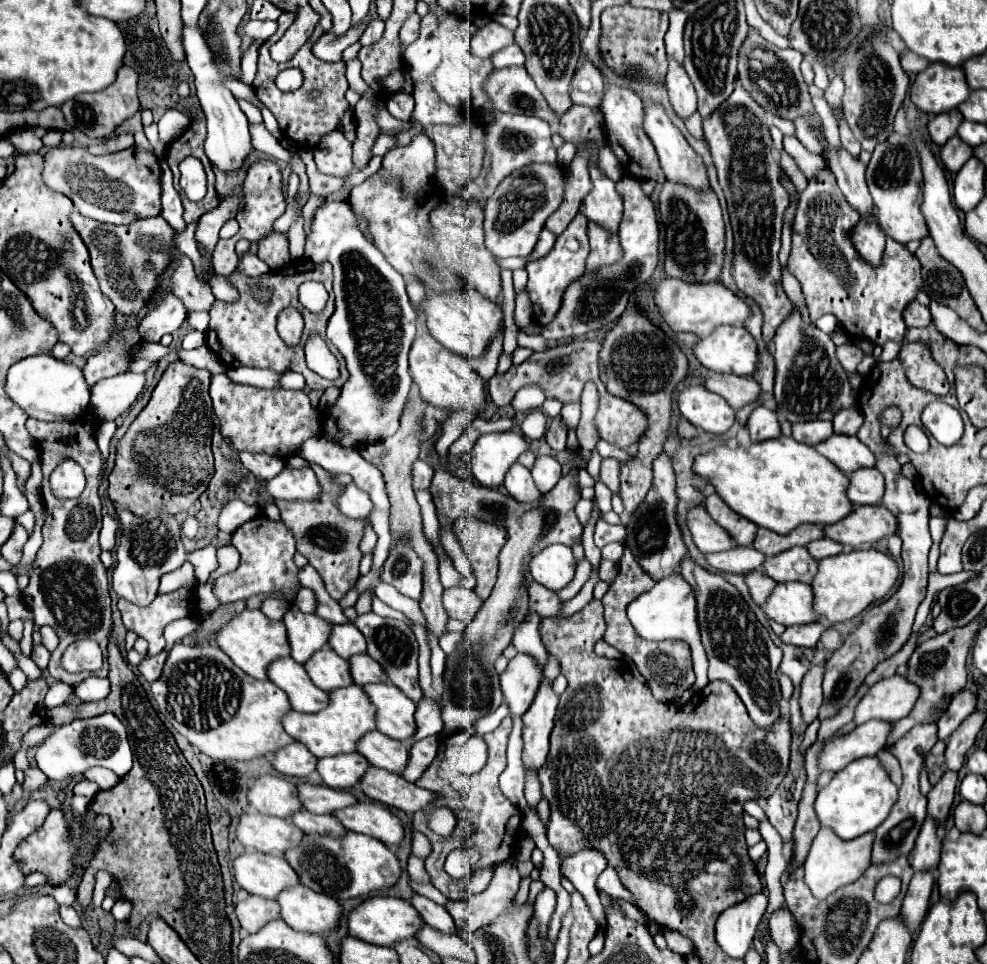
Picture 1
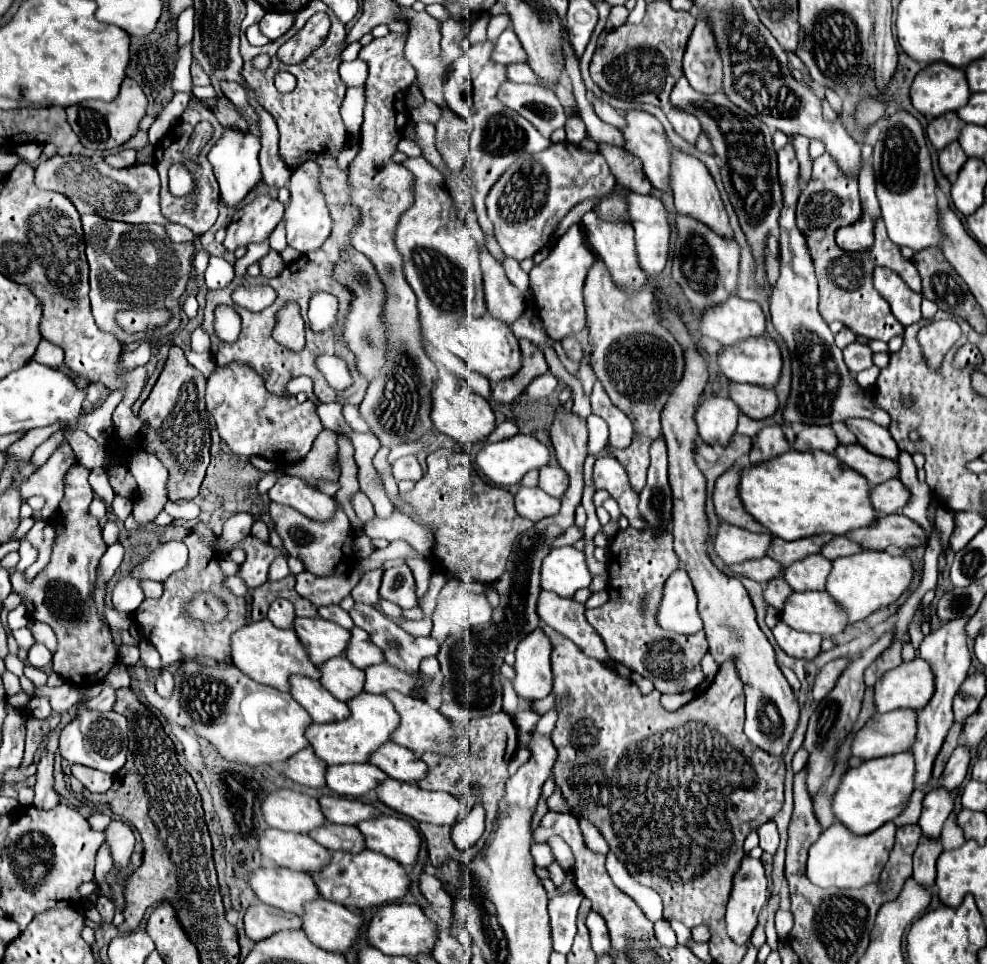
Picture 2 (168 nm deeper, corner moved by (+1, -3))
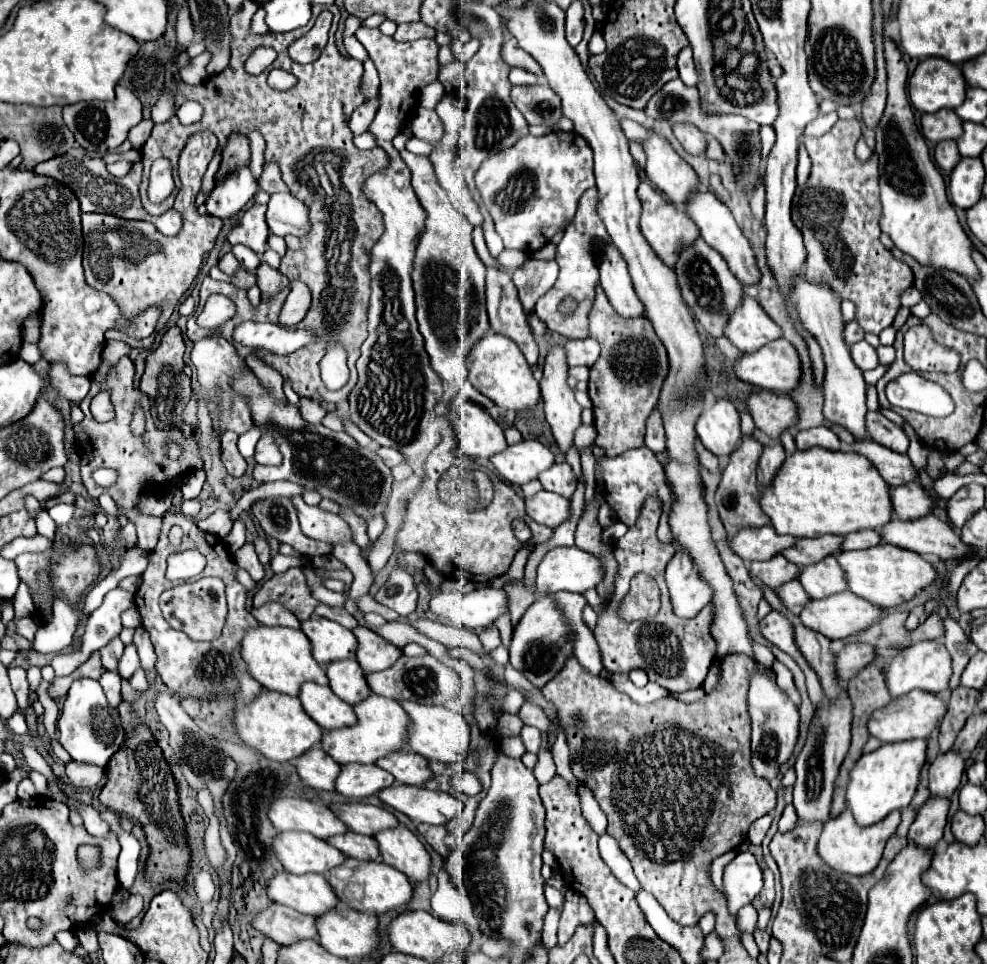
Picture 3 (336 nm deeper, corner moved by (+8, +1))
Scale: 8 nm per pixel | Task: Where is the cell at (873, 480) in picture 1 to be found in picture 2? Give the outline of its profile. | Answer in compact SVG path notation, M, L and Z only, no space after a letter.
M891 479L891 481L885 481L885 483L877 485L877 487L873 487L871 499L873 499L873 507L881 515L901 513L901 509L909 503L911 493L899 479Z

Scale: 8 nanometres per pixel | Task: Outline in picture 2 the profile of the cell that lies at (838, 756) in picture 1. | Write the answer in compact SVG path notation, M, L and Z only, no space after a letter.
M895 709L891 713L873 715L855 735L851 753L863 759L895 755L911 749L917 729L915 709Z

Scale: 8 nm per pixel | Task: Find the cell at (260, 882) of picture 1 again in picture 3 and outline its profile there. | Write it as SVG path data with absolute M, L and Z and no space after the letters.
M278 873L268 881L266 893L274 903L292 907L312 917L326 913L338 903L338 897L332 893L332 887L328 885L326 877L320 873Z

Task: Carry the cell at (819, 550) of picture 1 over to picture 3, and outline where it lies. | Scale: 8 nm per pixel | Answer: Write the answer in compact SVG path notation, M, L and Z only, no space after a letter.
M860 529L854 533L848 533L844 537L844 543L840 545L840 551L850 551L850 549L868 549L880 543L880 535L876 531Z

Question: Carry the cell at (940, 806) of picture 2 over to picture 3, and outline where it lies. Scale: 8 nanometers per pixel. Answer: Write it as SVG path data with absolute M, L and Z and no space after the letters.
M948 751L944 755L938 755L928 769L930 797L950 799L956 787L960 785L962 771L964 771L964 757L960 753Z

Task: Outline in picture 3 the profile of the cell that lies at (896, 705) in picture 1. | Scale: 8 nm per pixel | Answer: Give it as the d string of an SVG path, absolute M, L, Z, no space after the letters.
M920 641L916 645L910 645L902 649L886 667L886 689L890 697L900 697L906 695L912 689L922 689L928 693L942 693L948 687L948 679L952 675L952 663L950 663L950 653L946 651L944 643L938 641Z

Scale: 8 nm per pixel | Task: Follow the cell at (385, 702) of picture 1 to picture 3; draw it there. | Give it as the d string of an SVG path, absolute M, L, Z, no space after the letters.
M400 701L400 705L410 717L408 737L406 737L406 747L410 751L416 751L426 759L442 763L458 763L466 759L470 745L470 725L462 713L450 711L440 705L420 705L416 701Z

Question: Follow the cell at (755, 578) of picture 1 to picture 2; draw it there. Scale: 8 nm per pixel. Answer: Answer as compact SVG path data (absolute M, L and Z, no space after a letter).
M777 577L777 579L769 581L769 583L765 585L765 591L763 591L767 605L773 605L773 607L779 609L779 611L783 609L783 601L785 601L791 593L793 593L793 589L787 587L787 581L785 581L783 577Z

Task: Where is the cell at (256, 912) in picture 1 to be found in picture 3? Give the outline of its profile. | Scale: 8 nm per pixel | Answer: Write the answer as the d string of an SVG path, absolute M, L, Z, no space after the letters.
M276 903L256 913L252 927L264 937L276 941L278 945L290 945L292 941L300 939L316 939L314 917L296 913L294 909Z

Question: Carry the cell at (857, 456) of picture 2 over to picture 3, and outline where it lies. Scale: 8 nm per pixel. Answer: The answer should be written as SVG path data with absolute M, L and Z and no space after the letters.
M856 439L852 443L852 451L858 455L864 455L872 465L876 465L878 473L892 487L914 481L914 477L918 475L912 461L908 459L908 455L894 453L888 447L876 443L872 439Z

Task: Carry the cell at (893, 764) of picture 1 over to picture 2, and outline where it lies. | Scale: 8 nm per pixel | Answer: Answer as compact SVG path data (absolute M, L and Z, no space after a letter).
M835 821L829 829L821 833L817 843L809 849L807 877L813 885L819 887L863 887L879 881L883 865L889 859L889 853L895 845L895 823L885 823L873 833L855 835L843 823Z

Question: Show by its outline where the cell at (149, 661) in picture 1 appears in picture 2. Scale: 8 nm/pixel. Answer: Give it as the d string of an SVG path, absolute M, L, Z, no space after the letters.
M161 671L161 673L157 675L155 685L157 685L157 693L159 693L161 697L169 699L169 697L173 695L173 675L171 675L169 671Z

